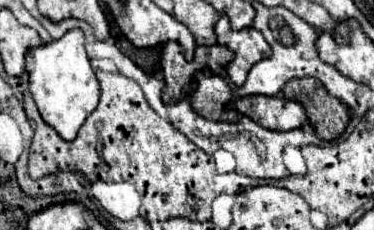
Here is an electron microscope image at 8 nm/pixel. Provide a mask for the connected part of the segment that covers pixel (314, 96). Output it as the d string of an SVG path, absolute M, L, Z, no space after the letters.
M314 77L290 79L284 85L282 93L286 99L294 99L304 105L306 115L320 139L330 141L344 133L350 121L348 107L340 99L332 97L318 79Z

